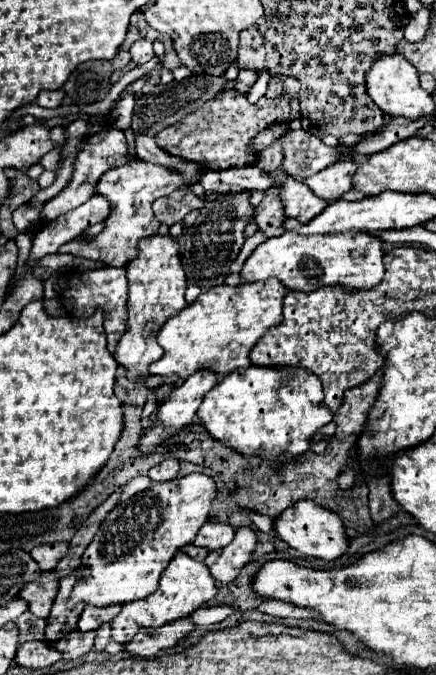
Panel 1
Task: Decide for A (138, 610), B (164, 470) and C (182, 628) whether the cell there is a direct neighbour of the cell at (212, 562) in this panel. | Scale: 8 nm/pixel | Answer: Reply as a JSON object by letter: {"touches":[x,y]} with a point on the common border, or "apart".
{"A":{"touches":[210,573]},"B":"apart","C":"apart"}

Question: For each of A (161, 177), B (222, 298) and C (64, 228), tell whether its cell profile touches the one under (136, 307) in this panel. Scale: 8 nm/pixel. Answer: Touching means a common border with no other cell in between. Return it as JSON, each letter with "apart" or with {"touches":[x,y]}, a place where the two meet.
{"A":{"touches":[136,247]},"B":{"touches":[159,343]},"C":"apart"}

